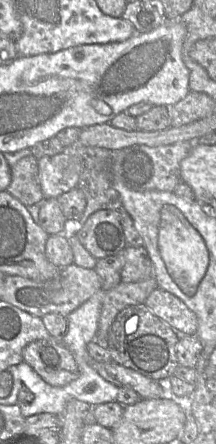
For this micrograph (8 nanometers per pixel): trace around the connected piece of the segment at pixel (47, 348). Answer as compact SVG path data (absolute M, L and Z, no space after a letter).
M37 340L22 351L23 361L49 385L62 387L78 377L78 366L60 340Z

